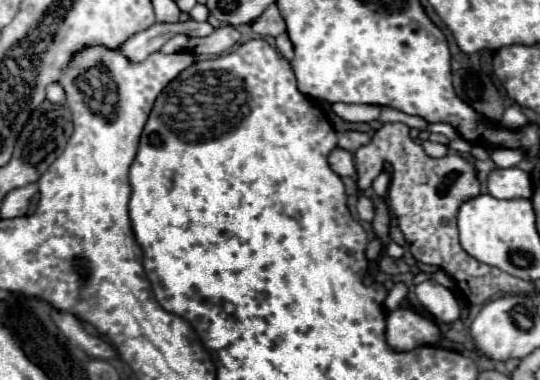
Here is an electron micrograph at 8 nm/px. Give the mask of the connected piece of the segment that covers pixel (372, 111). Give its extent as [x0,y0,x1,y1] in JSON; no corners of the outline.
[332,103,380,121]

